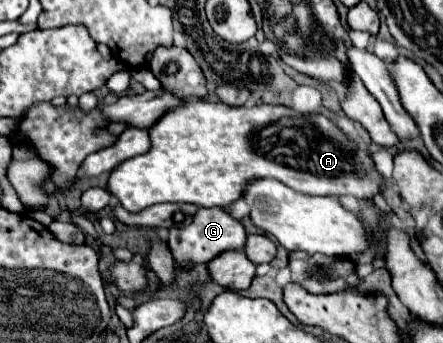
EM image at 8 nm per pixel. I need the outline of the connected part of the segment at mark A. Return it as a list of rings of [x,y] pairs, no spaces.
[[[187,100],[185,104],[165,112],[151,128],[151,150],[121,162],[107,180],[107,190],[119,198],[129,212],[141,212],[159,202],[191,202],[197,206],[225,208],[239,200],[243,186],[253,178],[275,178],[285,186],[315,196],[351,194],[355,198],[373,198],[381,188],[381,174],[373,168],[373,160],[359,150],[333,122],[319,114],[299,114],[285,106],[241,106],[231,108],[221,102]]]

